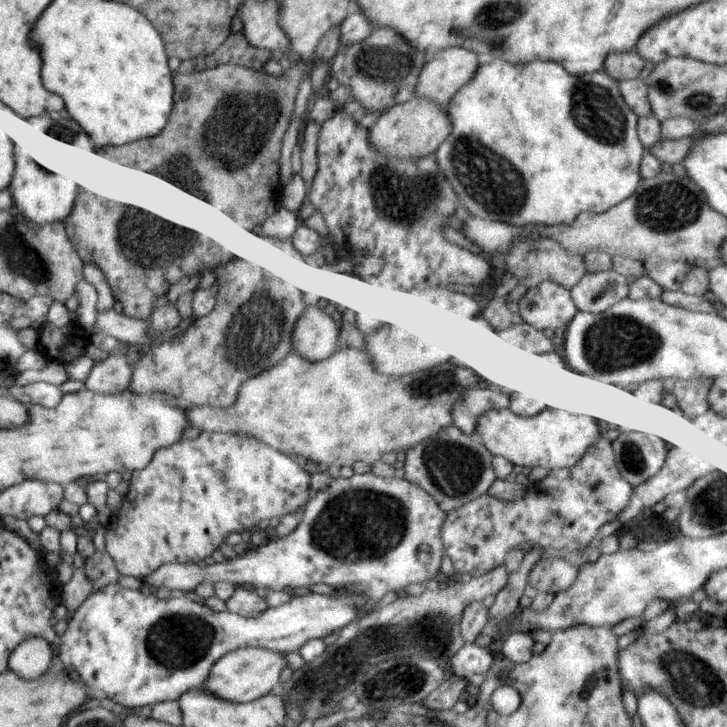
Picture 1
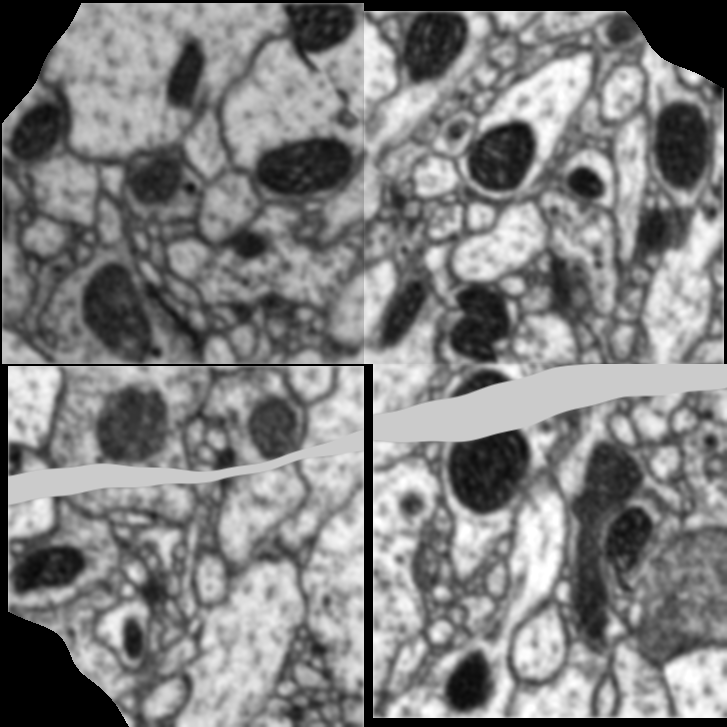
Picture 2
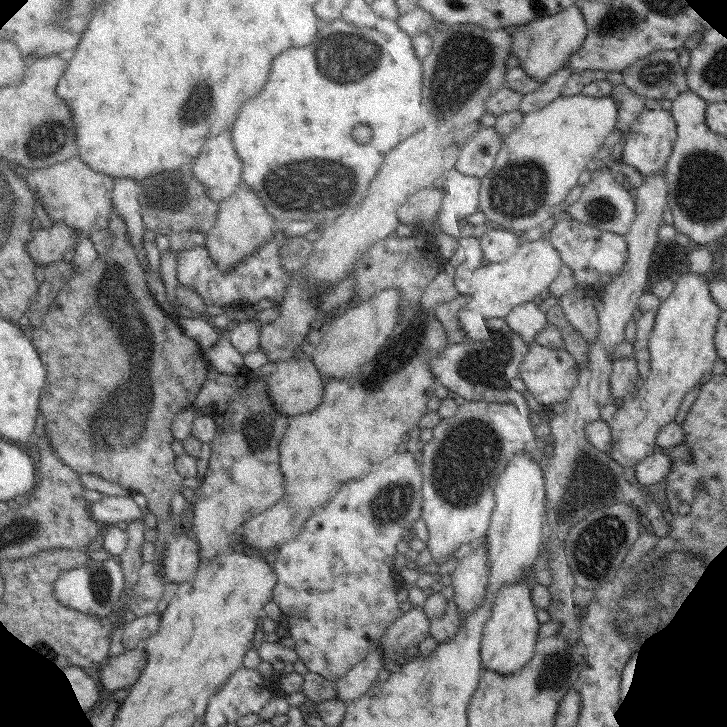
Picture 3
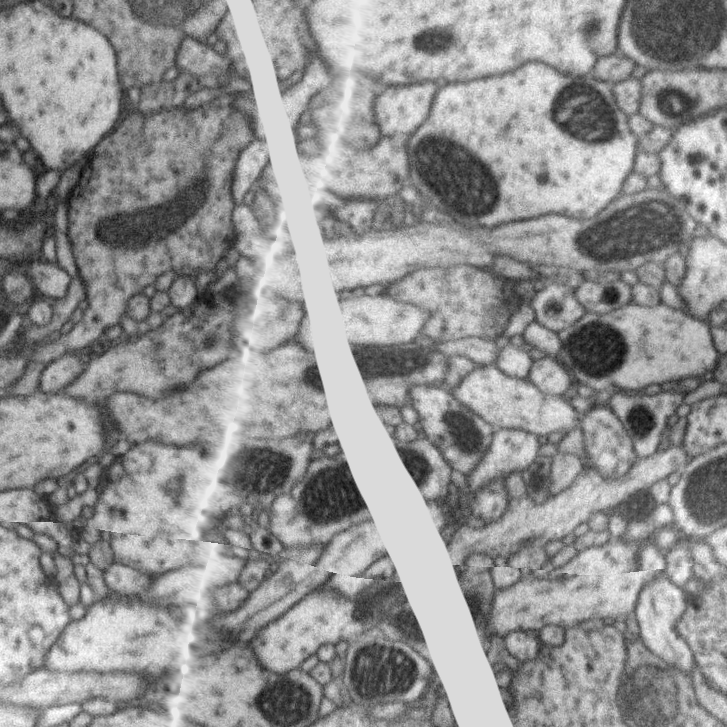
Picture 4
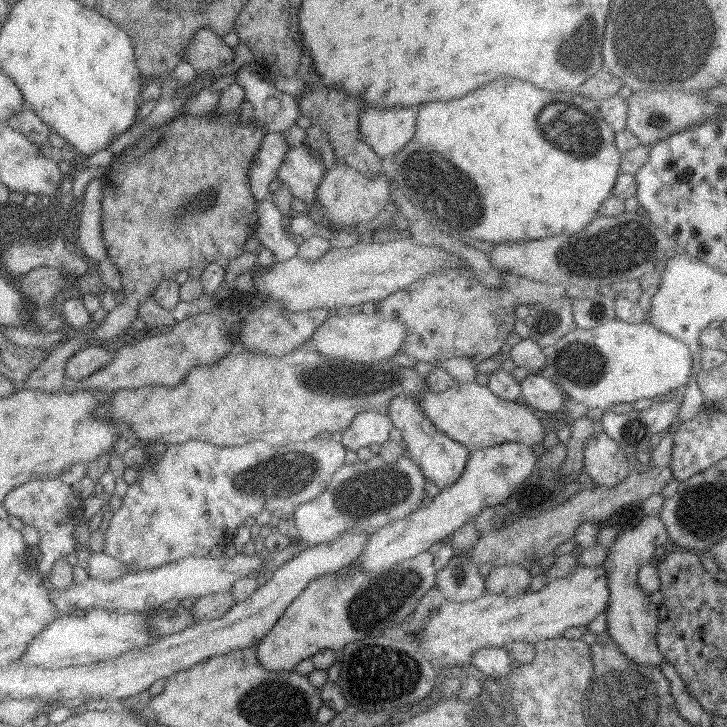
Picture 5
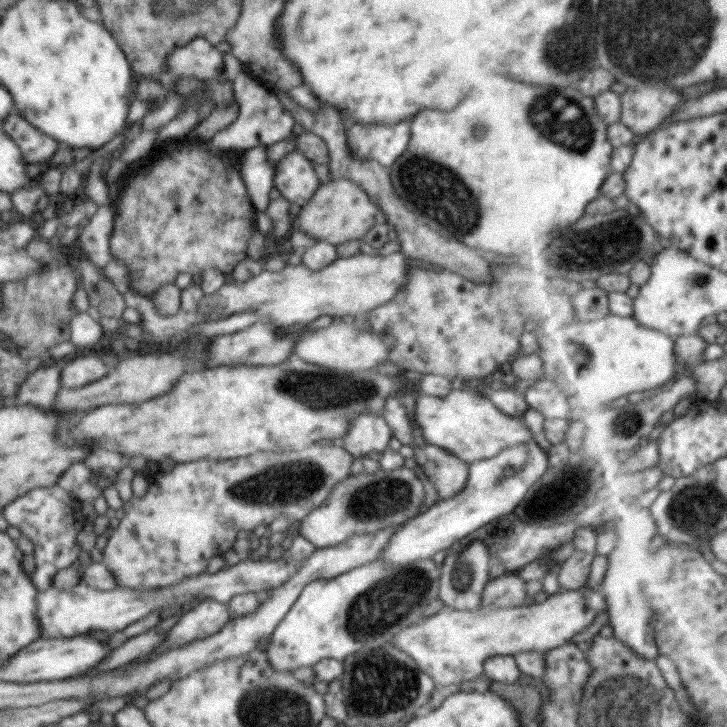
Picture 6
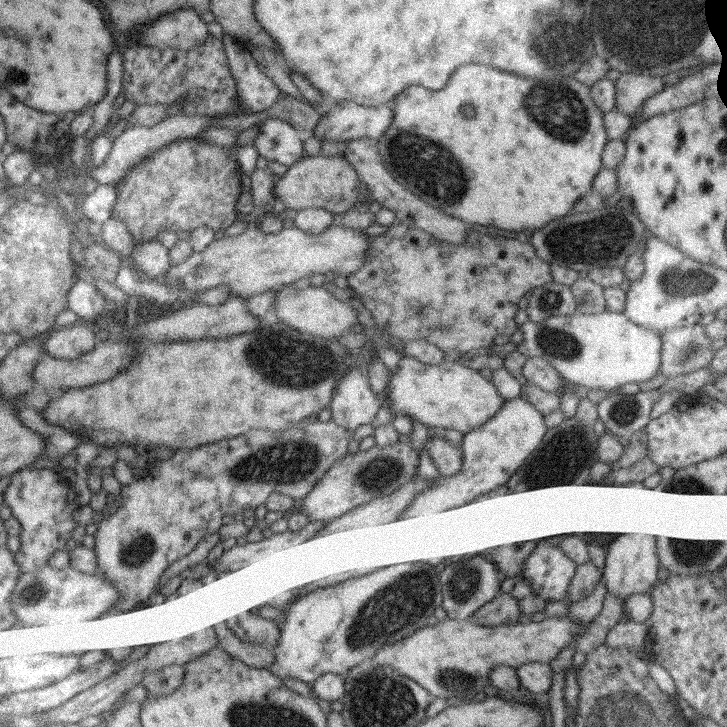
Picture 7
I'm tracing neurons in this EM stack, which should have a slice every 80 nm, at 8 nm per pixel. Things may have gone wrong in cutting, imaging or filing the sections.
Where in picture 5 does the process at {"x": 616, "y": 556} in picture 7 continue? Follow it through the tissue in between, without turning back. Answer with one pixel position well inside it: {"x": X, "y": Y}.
{"x": 632, "y": 620}

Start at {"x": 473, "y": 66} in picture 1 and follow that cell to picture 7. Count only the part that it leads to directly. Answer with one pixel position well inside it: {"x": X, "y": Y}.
{"x": 350, "y": 121}

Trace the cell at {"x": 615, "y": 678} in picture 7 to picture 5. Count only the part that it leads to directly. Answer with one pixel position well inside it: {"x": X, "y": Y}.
{"x": 630, "y": 711}

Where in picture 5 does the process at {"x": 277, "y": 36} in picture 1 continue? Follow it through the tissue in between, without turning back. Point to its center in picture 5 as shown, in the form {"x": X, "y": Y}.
{"x": 206, "y": 51}

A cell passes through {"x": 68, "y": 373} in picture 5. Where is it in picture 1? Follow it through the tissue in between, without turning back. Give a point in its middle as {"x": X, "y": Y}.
{"x": 112, "y": 376}

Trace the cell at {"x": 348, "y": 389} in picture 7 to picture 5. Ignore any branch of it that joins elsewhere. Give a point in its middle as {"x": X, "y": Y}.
{"x": 369, "y": 428}

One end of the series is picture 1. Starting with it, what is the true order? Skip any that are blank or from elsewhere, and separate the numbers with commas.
1, 2, 3, 4, 5, 6, 7

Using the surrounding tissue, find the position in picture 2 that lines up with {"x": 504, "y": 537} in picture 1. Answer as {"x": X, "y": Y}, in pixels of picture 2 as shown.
{"x": 569, "y": 331}

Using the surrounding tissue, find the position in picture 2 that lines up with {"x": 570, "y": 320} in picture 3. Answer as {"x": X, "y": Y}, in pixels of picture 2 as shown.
{"x": 560, "y": 295}

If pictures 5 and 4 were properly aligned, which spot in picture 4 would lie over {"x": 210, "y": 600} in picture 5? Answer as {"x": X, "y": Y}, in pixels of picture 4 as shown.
{"x": 216, "y": 595}

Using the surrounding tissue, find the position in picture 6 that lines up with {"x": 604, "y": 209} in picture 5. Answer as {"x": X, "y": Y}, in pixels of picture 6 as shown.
{"x": 601, "y": 202}

